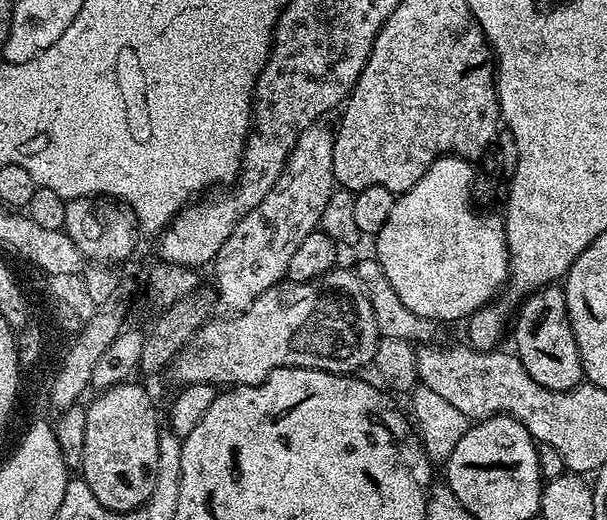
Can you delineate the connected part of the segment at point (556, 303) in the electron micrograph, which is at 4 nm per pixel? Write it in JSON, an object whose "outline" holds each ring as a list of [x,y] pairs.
{"outline":[[[557,283],[548,284],[531,292],[521,304],[518,321],[514,324],[512,348],[524,370],[528,370],[528,374],[532,374],[532,379],[540,382],[540,386],[557,392],[567,392],[583,383],[582,363],[568,318],[565,291]]]}

